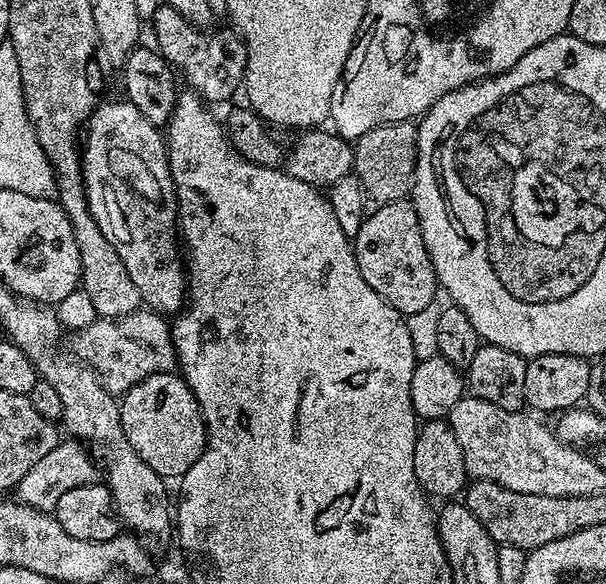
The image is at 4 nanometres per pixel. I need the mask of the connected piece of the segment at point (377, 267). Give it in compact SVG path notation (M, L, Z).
M399 198L393 202L386 202L375 207L376 211L369 213L364 219L362 228L358 228L354 239L354 249L356 252L356 263L358 272L362 272L362 280L386 300L386 304L402 315L410 315L426 308L427 305L437 301L438 283L434 264L426 252L426 244L422 240L422 228L418 224L418 212L412 207L408 198Z

